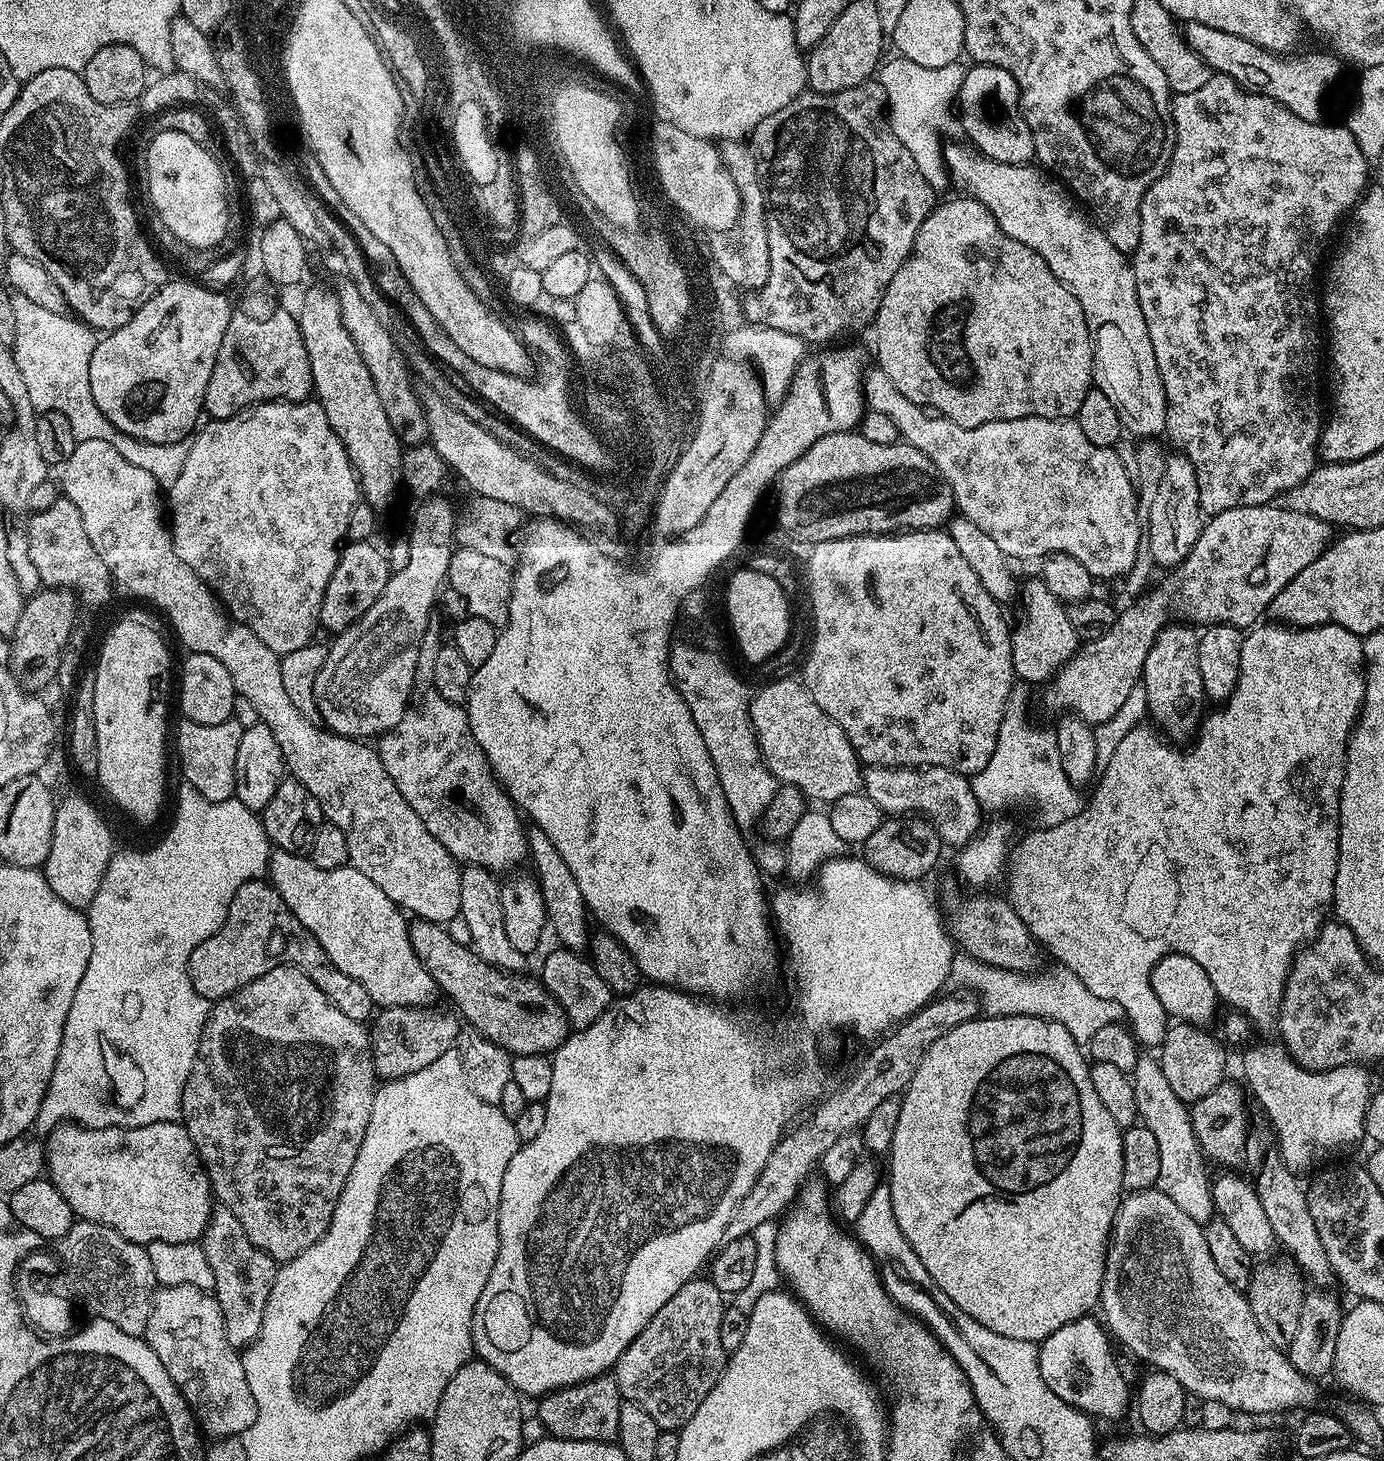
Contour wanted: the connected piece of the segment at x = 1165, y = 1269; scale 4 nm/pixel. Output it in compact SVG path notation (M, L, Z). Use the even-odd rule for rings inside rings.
M1149 1190L1146 1192L1129 1192L1120 1201L1120 1209L1116 1211L1116 1217L1112 1223L1112 1235L1108 1238L1108 1253L1104 1263L1104 1273L1102 1274L1102 1290L1100 1291L1099 1311L1104 1311L1102 1315L1103 1323L1107 1331L1111 1333L1117 1341L1121 1340L1125 1344L1127 1351L1131 1353L1137 1361L1152 1364L1155 1371L1170 1374L1170 1378L1178 1378L1182 1382L1185 1392L1193 1396L1201 1396L1202 1399L1213 1399L1222 1402L1223 1405L1232 1408L1233 1413L1249 1412L1252 1416L1260 1416L1263 1412L1284 1412L1287 1408L1304 1408L1300 1410L1312 1410L1317 1407L1316 1399L1320 1392L1316 1389L1317 1381L1310 1376L1304 1376L1288 1361L1285 1349L1275 1348L1258 1330L1258 1322L1254 1322L1254 1314L1248 1305L1248 1297L1243 1291L1230 1282L1226 1282L1224 1275L1218 1271L1218 1266L1214 1262L1214 1257L1210 1254L1210 1246L1206 1246L1203 1227L1190 1218L1190 1214L1185 1214L1181 1208L1174 1206L1166 1194L1159 1190Z

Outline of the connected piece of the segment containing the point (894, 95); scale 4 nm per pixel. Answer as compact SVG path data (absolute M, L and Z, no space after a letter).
M894 56L881 65L878 72L880 85L886 90L888 107L886 115L895 136L915 158L919 170L929 185L939 188L947 185L947 167L944 162L944 141L940 138L942 120L950 114L952 105L959 97L965 67L961 63L952 62L940 68L926 68L901 56Z

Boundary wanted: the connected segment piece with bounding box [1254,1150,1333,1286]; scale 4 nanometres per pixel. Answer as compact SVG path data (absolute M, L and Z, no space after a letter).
M1271 1151L1263 1160L1256 1180L1254 1179L1257 1196L1264 1207L1268 1223L1272 1225L1277 1243L1288 1250L1287 1255L1311 1283L1314 1281L1318 1283L1315 1285L1324 1286L1320 1284L1333 1279L1332 1267L1326 1250L1319 1241L1314 1218L1310 1215L1307 1191L1302 1184L1300 1186L1299 1177L1281 1161L1279 1153Z

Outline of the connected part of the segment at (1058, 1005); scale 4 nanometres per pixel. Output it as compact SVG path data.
M956 954L952 958L950 984L953 989L976 993L981 1009L989 1016L1033 1016L1053 1020L1066 1026L1066 1030L1070 1030L1070 1034L1075 1037L1081 1035L1080 1024L1092 1024L1093 1029L1098 1029L1125 1019L1124 1008L1118 1006L1118 1002L1098 998L1098 994L1086 990L1082 978L1078 978L1078 974L1070 969L1060 966L1055 970L1057 972L1021 974Z

